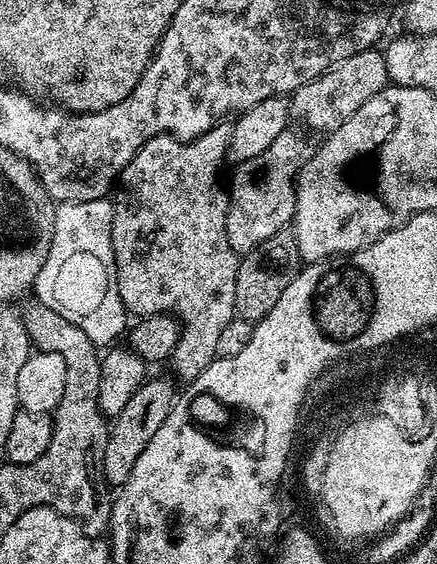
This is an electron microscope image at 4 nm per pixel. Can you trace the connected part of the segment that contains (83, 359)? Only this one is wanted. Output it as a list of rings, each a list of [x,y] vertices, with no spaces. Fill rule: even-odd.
[[[43,306],[35,307],[28,313],[25,311],[22,316],[31,347],[41,352],[56,352],[66,362],[66,390],[60,400],[60,405],[54,409],[53,436],[68,436],[68,432],[76,432],[76,428],[68,428],[68,420],[64,420],[64,408],[72,408],[72,405],[76,404],[83,404],[84,408],[88,408],[88,412],[92,412],[92,432],[96,432],[96,416],[101,413],[99,406],[92,408],[97,402],[98,382],[100,381],[101,357],[98,355],[97,345],[93,344],[79,326],[62,318],[54,310]]]

